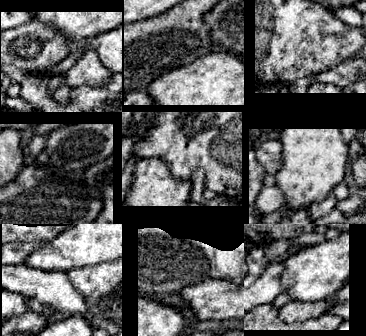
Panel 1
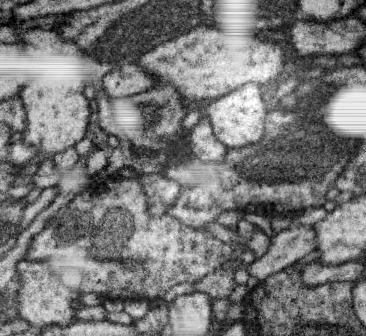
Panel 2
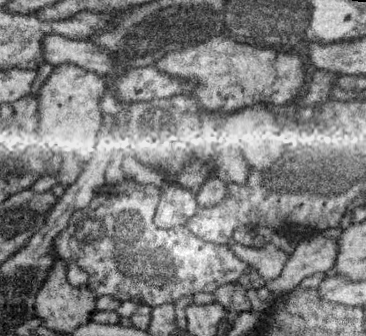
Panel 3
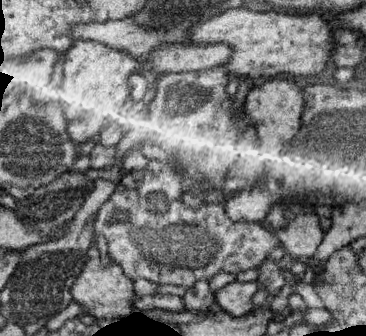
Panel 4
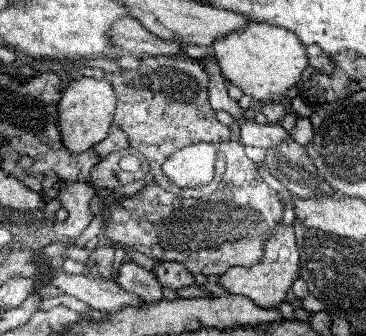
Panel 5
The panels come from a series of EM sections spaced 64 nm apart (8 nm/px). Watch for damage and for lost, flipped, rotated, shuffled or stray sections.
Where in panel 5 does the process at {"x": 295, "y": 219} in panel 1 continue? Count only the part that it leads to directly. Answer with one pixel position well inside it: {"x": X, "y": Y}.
{"x": 267, "y": 137}

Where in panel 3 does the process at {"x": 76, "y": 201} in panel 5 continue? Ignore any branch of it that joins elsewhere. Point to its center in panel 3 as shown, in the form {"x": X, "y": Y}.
{"x": 269, "y": 261}

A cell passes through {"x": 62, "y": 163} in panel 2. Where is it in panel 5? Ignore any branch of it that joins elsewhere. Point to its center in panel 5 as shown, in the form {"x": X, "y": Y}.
{"x": 273, "y": 111}

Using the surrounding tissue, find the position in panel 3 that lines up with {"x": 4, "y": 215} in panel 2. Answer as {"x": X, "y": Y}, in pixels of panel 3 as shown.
{"x": 17, "y": 213}

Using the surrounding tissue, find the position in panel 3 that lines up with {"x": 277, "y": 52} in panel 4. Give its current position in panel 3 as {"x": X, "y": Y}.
{"x": 259, "y": 83}

